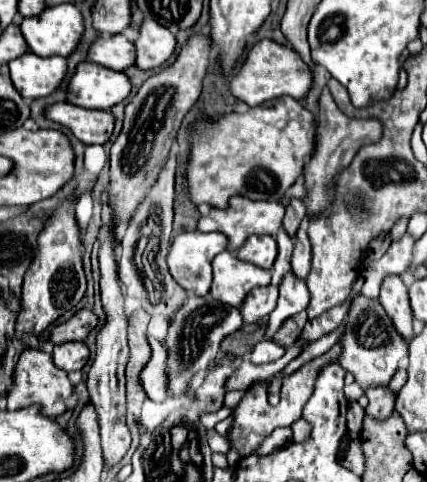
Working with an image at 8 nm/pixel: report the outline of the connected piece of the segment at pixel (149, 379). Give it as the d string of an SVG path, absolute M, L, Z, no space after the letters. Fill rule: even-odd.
M148 336L148 342L152 348L152 358L146 364L146 368L142 370L140 378L142 378L142 384L144 384L148 398L154 402L162 402L168 396L168 390L166 390L166 358L168 358L168 352L166 352L164 344L158 342L156 338Z

